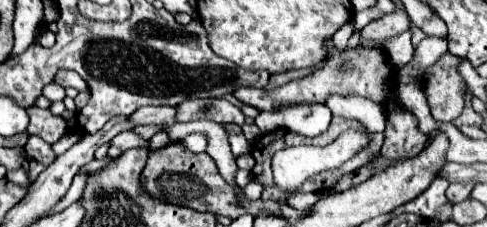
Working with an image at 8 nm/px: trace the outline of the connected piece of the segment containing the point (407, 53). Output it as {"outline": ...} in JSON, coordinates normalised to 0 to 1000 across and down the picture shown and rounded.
{"outline":[[[832,137],[825,154],[813,154],[797,181],[789,181],[789,207],[801,225],[801,251],[813,295],[825,295],[830,278],[840,278],[850,242],[850,207],[844,189],[846,145]]]}

